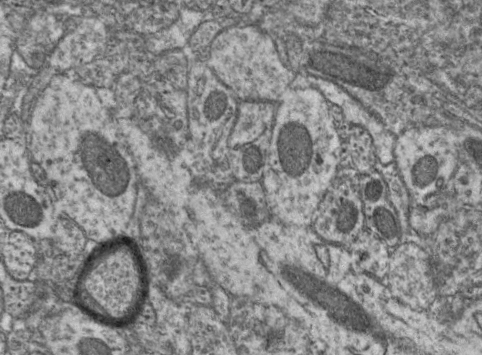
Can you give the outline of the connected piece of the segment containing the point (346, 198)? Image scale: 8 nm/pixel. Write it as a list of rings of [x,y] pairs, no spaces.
[[[353,166],[338,168],[336,175],[321,200],[312,228],[326,242],[341,245],[351,251],[350,248],[360,233],[365,229],[365,216],[363,202],[359,189],[360,174]]]

